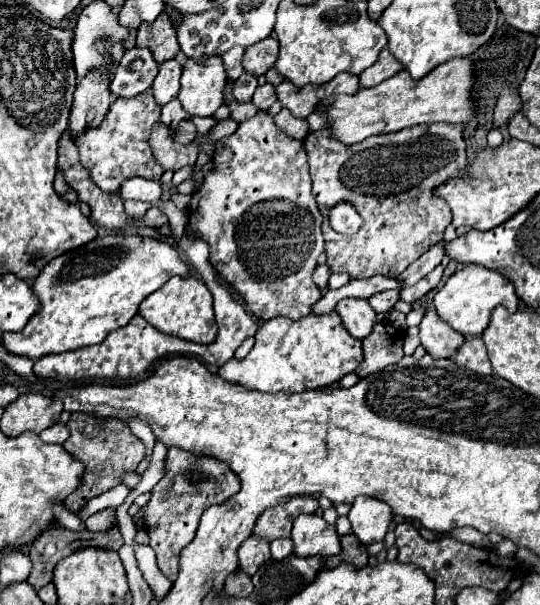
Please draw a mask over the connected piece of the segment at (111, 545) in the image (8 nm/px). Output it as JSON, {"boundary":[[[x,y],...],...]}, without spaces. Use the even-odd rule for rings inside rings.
{"boundary":[[[53,523],[53,525],[49,525],[47,529],[43,529],[43,531],[39,533],[39,537],[35,537],[35,543],[33,543],[31,549],[29,549],[29,557],[31,557],[31,561],[33,561],[33,569],[31,569],[31,575],[29,575],[27,581],[29,581],[35,589],[41,589],[43,585],[47,585],[47,583],[53,579],[53,569],[55,569],[55,565],[57,565],[63,557],[67,557],[71,551],[75,551],[75,549],[81,549],[81,547],[101,547],[101,549],[113,549],[113,551],[117,551],[121,545],[123,545],[123,537],[121,537],[121,533],[119,533],[119,527],[113,527],[113,529],[101,531],[101,533],[93,533],[93,531],[89,531],[89,529],[85,529],[85,531],[69,531],[69,529],[61,527],[59,523]]]}

